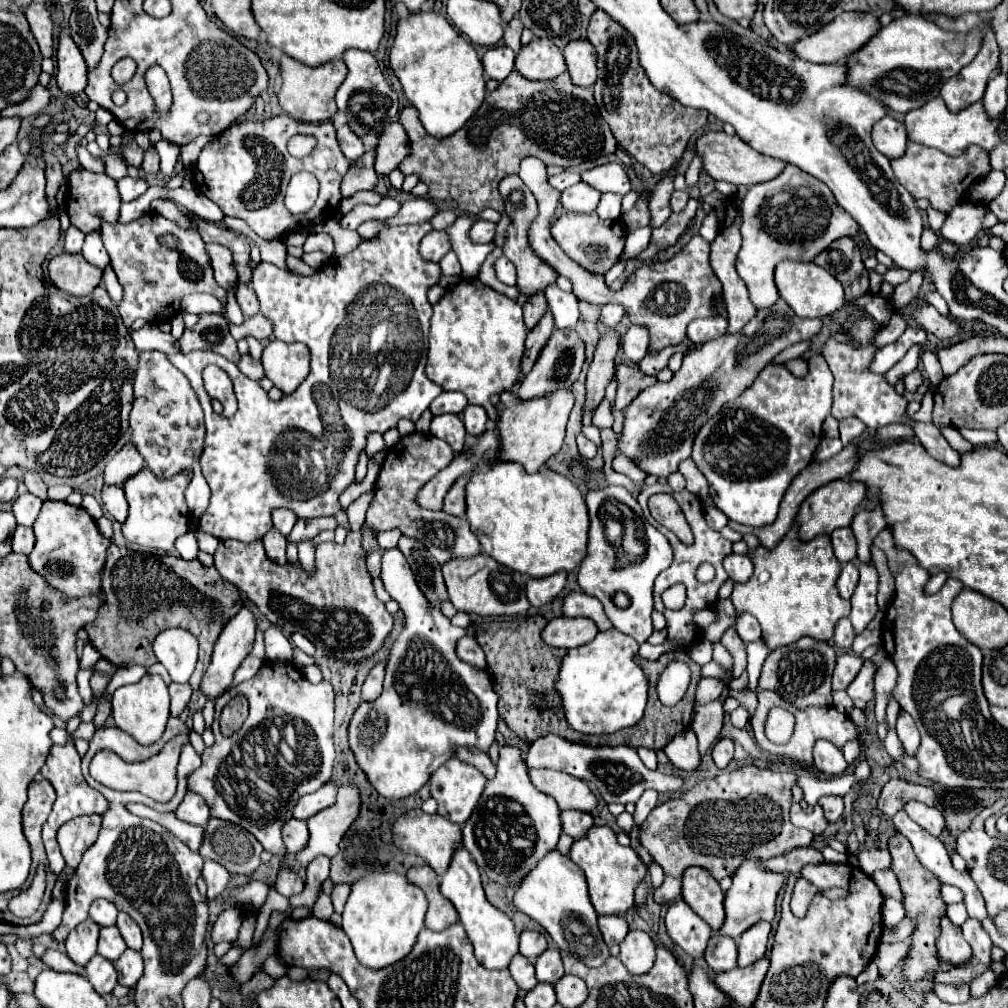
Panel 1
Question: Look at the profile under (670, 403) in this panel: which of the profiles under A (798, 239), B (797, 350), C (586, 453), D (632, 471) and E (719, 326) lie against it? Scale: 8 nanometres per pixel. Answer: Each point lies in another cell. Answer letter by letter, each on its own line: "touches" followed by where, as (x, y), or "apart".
A: touches (769, 306)
B: touches (789, 346)
C: apart
D: touches (634, 464)
E: touches (713, 338)

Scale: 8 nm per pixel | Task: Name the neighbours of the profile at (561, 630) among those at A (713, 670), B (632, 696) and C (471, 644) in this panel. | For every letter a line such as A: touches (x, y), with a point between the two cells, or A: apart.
A: apart
B: touches (585, 643)
C: apart

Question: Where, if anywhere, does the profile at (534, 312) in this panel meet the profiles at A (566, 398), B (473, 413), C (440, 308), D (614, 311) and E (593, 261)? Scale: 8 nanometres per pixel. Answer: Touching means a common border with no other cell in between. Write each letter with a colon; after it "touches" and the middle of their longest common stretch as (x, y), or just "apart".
A: apart
B: apart
C: touches (522, 318)
D: apart
E: apart

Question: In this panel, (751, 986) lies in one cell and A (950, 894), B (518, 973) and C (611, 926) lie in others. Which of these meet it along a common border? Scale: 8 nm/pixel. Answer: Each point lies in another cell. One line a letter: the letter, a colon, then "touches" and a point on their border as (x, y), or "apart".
A: apart
B: apart
C: apart

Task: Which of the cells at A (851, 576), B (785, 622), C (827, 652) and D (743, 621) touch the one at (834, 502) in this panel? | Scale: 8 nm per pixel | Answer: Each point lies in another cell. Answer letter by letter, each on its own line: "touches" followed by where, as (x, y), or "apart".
A: apart
B: touches (809, 539)
C: apart
D: apart

